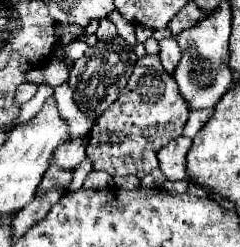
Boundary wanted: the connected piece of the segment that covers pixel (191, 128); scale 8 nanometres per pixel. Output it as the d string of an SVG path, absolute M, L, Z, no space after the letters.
M205 108L205 110L195 110L195 112L191 112L191 114L189 114L189 120L187 120L185 128L183 128L183 136L193 138L193 136L205 126L205 122L211 118L211 114L213 114L213 108Z

